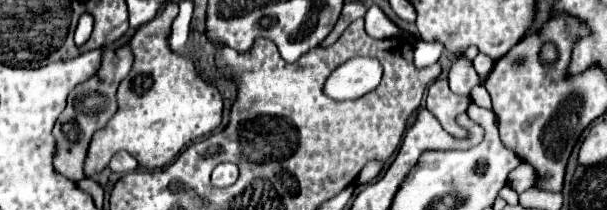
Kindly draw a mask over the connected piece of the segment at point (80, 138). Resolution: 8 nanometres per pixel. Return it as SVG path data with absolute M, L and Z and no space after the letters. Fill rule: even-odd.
M130 45L122 47L106 47L104 57L102 57L102 67L96 77L80 83L72 95L68 97L66 111L58 117L56 127L54 127L54 137L58 143L58 153L56 153L56 171L62 173L64 177L72 181L84 179L84 159L86 151L90 145L90 139L94 137L96 131L106 127L108 119L116 111L116 89L118 83L130 73L130 67L134 63L134 55L130 51Z

